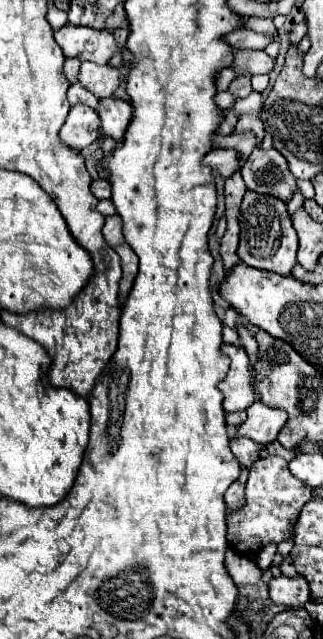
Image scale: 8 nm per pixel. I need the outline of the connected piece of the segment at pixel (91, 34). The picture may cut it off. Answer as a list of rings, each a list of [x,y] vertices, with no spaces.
[[[63,26],[55,30],[55,40],[67,58],[89,60],[95,64],[107,64],[117,50],[117,42],[111,32],[85,26]]]

